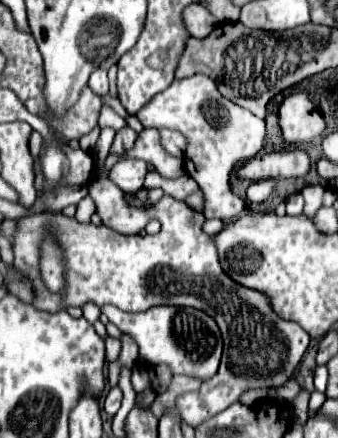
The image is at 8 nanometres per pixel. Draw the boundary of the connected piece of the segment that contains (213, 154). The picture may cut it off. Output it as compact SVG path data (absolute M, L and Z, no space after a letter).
M192 75L188 79L174 79L168 89L158 93L158 97L140 109L138 119L144 127L168 127L188 137L190 145L184 155L184 169L206 197L206 217L240 217L246 209L246 201L230 193L228 181L240 163L254 159L262 151L266 127L260 117L224 99L210 77Z

